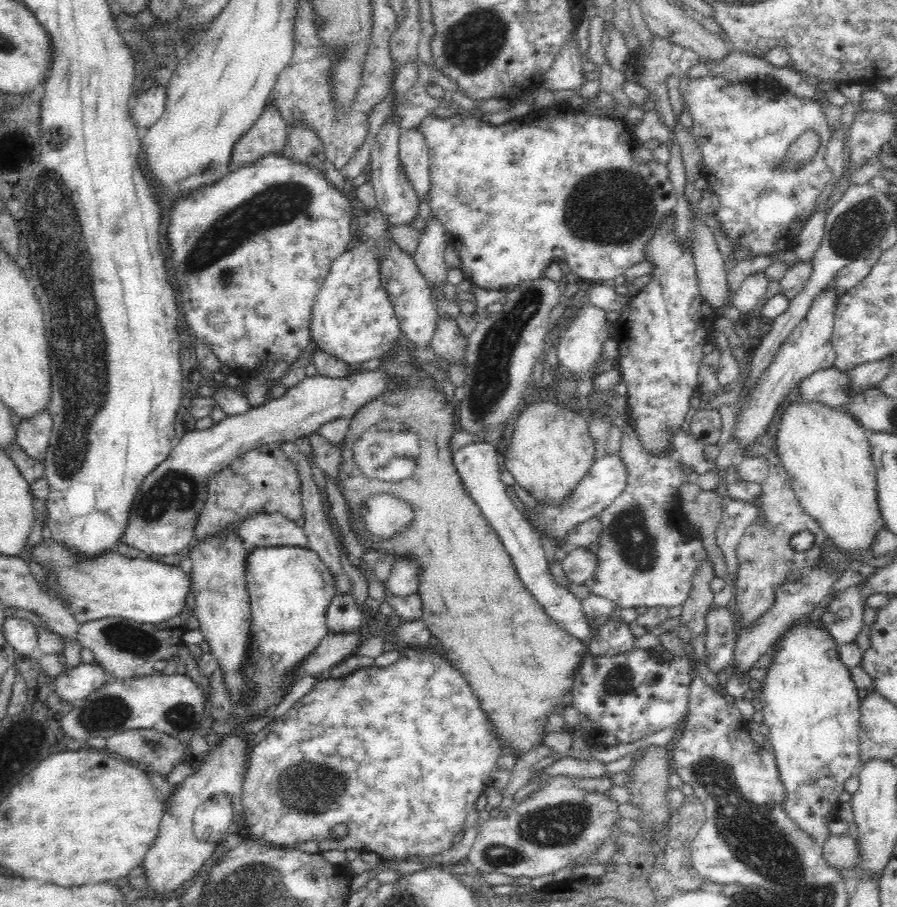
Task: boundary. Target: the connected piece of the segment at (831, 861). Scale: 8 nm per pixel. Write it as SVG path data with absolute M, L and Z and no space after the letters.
M830 836L826 839L822 850L825 862L841 874L843 869L854 869L860 864L858 842L850 836Z

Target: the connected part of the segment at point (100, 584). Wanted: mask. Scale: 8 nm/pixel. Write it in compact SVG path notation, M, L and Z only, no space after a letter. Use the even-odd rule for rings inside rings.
M52 539L44 540L31 551L26 546L19 557L26 559L28 554L32 554L32 558L44 569L53 570L57 576L59 598L65 601L76 623L104 616L119 616L144 624L164 622L184 612L186 598L192 592L190 572L185 572L178 565L159 562L156 558L128 558L114 550L93 559L76 559L74 553Z

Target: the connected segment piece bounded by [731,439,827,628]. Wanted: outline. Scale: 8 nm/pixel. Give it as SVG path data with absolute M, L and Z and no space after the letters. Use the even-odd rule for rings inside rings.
M758 439L743 451L746 457L764 457L768 463L767 477L761 482L762 494L759 497L757 515L754 522L746 528L740 542L736 544L736 560L739 571L734 578L734 598L732 607L740 610L739 626L747 628L759 619L774 604L777 588L787 581L790 571L806 570L820 555L821 547L827 540L826 533L818 521L804 511L792 490L789 476L774 449ZM808 530L815 536L811 549L796 551L790 545L792 535Z

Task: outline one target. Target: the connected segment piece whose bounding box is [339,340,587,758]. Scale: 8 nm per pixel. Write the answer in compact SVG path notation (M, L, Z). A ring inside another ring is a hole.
M406 340L406 345L402 345L399 349L384 355L383 358L386 364L382 365L382 372L386 373L388 377L396 379L396 381L404 381L406 387L410 388L396 390L396 392L392 392L392 394L388 392L386 396L382 396L382 398L378 398L378 400L374 400L374 402L370 402L368 406L361 408L354 416L351 416L352 422L350 422L348 434L341 446L342 462L339 468L339 490L342 492L342 495L346 499L346 503L350 507L349 513L350 520L352 521L352 528L360 537L360 542L365 549L376 548L376 550L381 550L385 552L385 554L394 553L396 557L411 554L411 556L417 558L421 566L418 585L418 593L423 604L421 619L426 623L427 629L438 641L440 641L442 646L444 646L444 650L447 652L446 656L450 663L452 663L452 666L457 668L462 675L464 675L469 692L476 695L476 699L478 699L478 703L480 703L480 708L484 711L486 719L492 723L492 733L494 733L494 737L500 742L503 752L507 755L510 754L514 756L514 758L520 758L522 755L536 750L543 744L542 739L544 734L547 733L545 724L550 714L561 711L563 696L571 692L574 682L573 676L576 675L577 668L580 666L581 660L587 652L587 644L573 638L568 632L564 631L556 621L552 620L552 618L546 614L546 611L538 604L538 601L532 596L532 593L524 587L524 584L522 584L512 564L512 559L510 559L510 555L506 553L506 549L504 549L502 541L500 541L498 535L496 535L496 531L494 531L492 525L484 519L482 511L479 510L479 507L467 494L460 475L456 474L456 469L454 469L452 453L450 453L449 446L451 436L457 428L456 414L454 414L454 410L446 404L446 398L443 392L435 388L436 382L431 380L431 378L426 375L426 372L419 370L415 364L411 364L411 359L413 357L410 355L408 347L409 344L407 344ZM382 494L398 498L401 502L409 504L412 510L412 522L406 524L404 532L400 532L400 534L396 534L394 538L388 538L388 540L382 540L379 536L372 534L372 532L366 528L363 519L364 506L368 504L368 500L372 500L375 496L380 496Z

